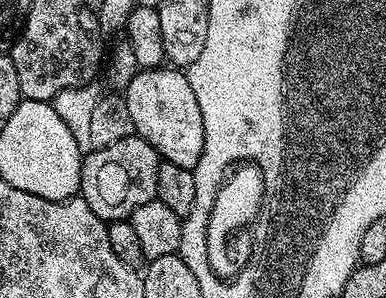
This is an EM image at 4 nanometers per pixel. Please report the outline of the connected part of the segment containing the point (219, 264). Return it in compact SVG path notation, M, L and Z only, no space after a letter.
M244 162L236 166L229 174L224 182L220 185L217 199L213 203L213 211L210 212L209 228L206 232L206 251L208 252L210 269L223 280L232 280L237 277L243 266L246 265L246 256L237 253L234 256L229 254L229 239L231 235L243 228L245 225L250 226L262 212L264 191L266 182L263 180L263 173L259 166L252 162Z

